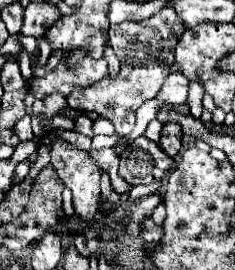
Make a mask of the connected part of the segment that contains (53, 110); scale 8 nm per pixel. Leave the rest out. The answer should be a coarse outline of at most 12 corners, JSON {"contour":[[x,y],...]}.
{"contour":[[50,94],[44,98],[40,118],[58,116],[66,108],[64,94]]}

